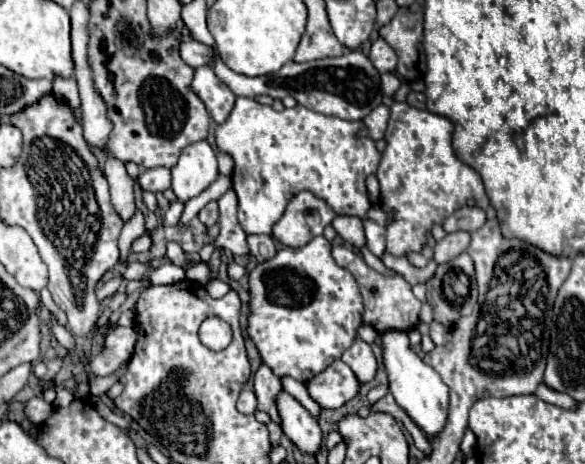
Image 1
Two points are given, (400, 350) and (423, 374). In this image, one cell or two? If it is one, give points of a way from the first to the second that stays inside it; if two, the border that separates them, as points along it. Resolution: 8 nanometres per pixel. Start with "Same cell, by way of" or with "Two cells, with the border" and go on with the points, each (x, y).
Same cell, by way of (412, 365)

